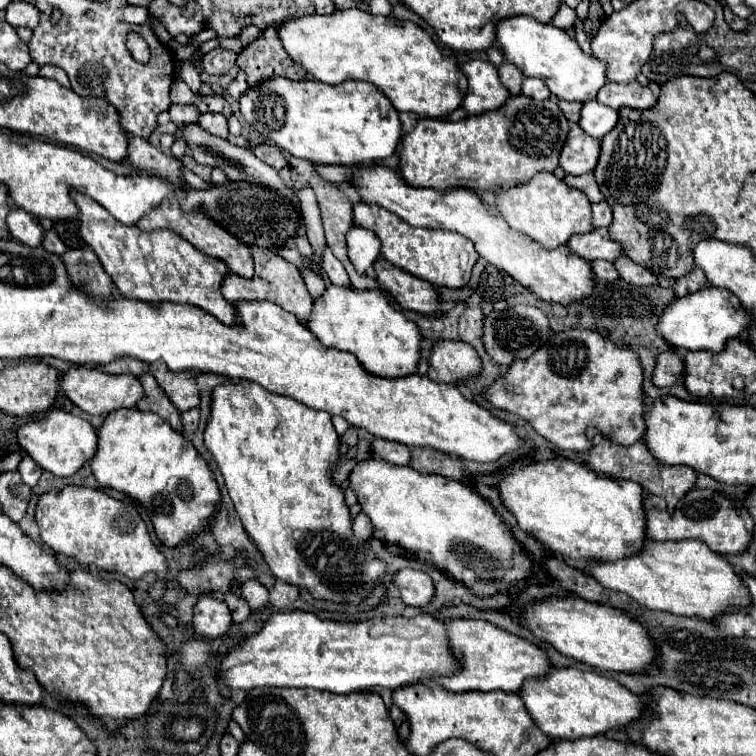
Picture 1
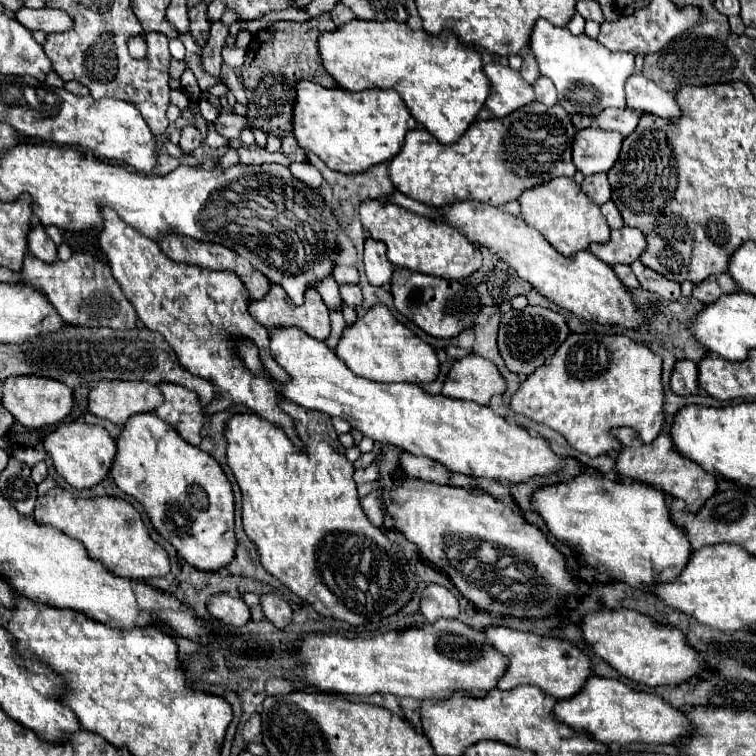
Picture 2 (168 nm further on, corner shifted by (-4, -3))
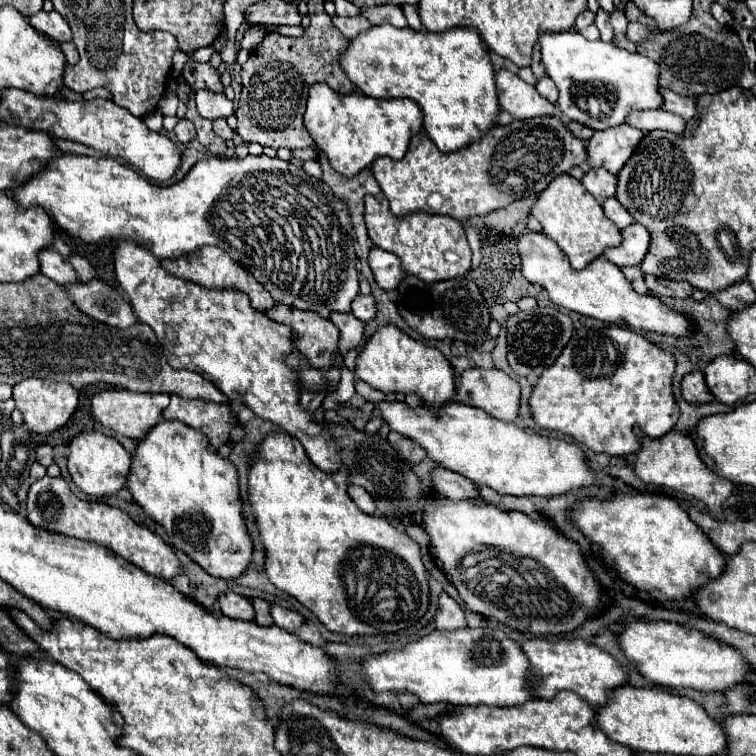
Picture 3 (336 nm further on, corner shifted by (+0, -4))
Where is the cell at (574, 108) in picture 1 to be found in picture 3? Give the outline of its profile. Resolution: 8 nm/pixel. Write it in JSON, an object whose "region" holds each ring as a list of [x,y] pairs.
{"region":[[[571,121],[567,127],[569,127],[569,131],[571,131],[575,137],[579,137],[579,139],[589,139],[589,137],[593,135],[593,129],[591,129],[591,127],[585,127],[585,125],[577,123],[577,121]]]}

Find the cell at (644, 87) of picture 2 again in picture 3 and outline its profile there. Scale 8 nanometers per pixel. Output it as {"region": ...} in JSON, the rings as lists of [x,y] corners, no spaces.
{"region":[[[661,89],[661,97],[663,97],[663,105],[661,105],[663,111],[675,113],[675,115],[683,117],[685,121],[689,121],[695,115],[695,101],[691,97],[677,95],[669,89]]]}

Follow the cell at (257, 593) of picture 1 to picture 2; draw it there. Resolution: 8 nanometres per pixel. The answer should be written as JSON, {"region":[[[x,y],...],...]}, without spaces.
{"region":[[[265,594],[265,596],[261,596],[261,606],[263,606],[263,612],[265,612],[267,620],[273,622],[277,628],[283,630],[291,624],[293,610],[283,598],[279,598],[275,594]]]}

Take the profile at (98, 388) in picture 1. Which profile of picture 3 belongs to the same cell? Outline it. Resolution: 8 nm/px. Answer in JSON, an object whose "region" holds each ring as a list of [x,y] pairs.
{"region":[[[111,389],[111,391],[97,393],[91,399],[91,413],[107,429],[113,429],[115,433],[121,433],[131,439],[139,439],[145,435],[149,427],[161,421],[161,411],[165,405],[169,405],[167,393],[133,393],[133,391],[123,391],[123,389]]]}

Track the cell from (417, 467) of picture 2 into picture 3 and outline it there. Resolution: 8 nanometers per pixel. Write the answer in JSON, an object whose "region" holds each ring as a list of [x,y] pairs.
{"region":[[[435,467],[431,471],[431,481],[433,481],[433,487],[439,495],[443,497],[449,497],[449,499],[469,499],[469,497],[479,497],[477,495],[477,489],[475,485],[465,479],[463,475],[457,475],[449,469],[443,469],[443,467]]]}

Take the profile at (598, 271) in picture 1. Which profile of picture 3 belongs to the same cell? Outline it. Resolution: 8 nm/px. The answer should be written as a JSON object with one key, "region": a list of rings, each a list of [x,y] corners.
{"region":[[[625,267],[621,271],[637,293],[647,293],[647,287],[645,287],[645,281],[643,281],[643,271],[639,267]]]}

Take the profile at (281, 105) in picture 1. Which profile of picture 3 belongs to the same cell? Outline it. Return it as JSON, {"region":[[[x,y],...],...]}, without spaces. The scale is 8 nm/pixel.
{"region":[[[317,83],[309,89],[305,127],[311,135],[311,139],[315,141],[315,145],[327,155],[331,167],[337,173],[341,173],[343,177],[359,175],[363,169],[371,167],[379,157],[401,159],[407,151],[409,139],[413,137],[413,133],[421,131],[421,123],[423,123],[421,109],[409,99],[373,99],[373,97],[367,97],[359,91],[349,93],[349,95],[341,95],[341,93],[335,93],[331,87],[321,85],[321,83]]]}

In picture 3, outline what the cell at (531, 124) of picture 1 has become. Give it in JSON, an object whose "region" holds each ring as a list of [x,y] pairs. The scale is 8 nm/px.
{"region":[[[533,117],[533,119],[515,119],[509,125],[491,127],[477,143],[467,145],[465,149],[453,153],[441,153],[435,143],[427,137],[425,131],[419,131],[411,137],[409,151],[403,159],[395,161],[381,157],[373,163],[373,175],[389,199],[391,211],[395,215],[409,215],[415,211],[427,211],[438,215],[449,215],[459,221],[471,219],[477,215],[487,215],[495,209],[507,207],[509,203],[523,199],[527,195],[539,195],[557,175],[569,173],[573,167],[585,163],[585,145],[577,139],[559,117]]]}

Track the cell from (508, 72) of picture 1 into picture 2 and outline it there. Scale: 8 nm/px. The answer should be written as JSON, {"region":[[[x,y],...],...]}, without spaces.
{"region":[[[527,52],[525,56],[523,56],[523,68],[521,68],[521,76],[529,82],[529,84],[533,84],[539,76],[541,76],[541,72],[537,70],[537,60],[533,58],[533,54],[531,52]]]}

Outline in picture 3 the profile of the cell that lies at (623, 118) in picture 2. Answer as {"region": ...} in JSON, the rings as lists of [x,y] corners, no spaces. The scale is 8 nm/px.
{"region":[[[649,109],[649,111],[633,111],[625,119],[627,125],[637,127],[641,131],[653,131],[653,129],[665,129],[673,133],[683,133],[685,121],[673,113],[665,113],[663,109]]]}

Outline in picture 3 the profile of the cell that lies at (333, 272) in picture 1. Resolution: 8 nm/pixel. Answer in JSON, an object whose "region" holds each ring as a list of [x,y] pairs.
{"region":[[[357,295],[351,303],[351,313],[361,321],[373,319],[375,317],[375,299],[371,299],[371,295]]]}

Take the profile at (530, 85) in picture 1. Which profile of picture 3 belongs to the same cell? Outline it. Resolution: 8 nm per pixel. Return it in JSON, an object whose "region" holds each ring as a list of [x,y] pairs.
{"region":[[[541,77],[541,79],[537,81],[535,89],[539,91],[539,95],[543,95],[545,99],[549,99],[551,103],[557,101],[557,87],[555,87],[555,83],[553,83],[549,77]]]}

